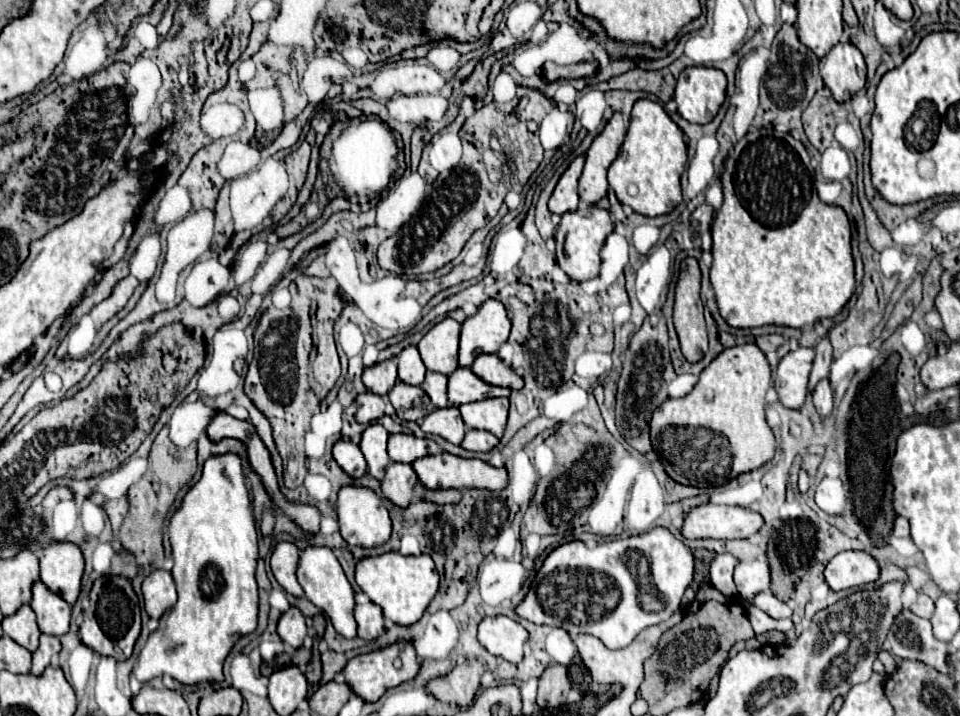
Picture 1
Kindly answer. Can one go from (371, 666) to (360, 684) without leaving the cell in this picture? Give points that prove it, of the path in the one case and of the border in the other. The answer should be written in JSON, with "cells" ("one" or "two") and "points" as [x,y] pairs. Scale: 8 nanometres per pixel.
{"cells":"one","points":[[367,675]]}

